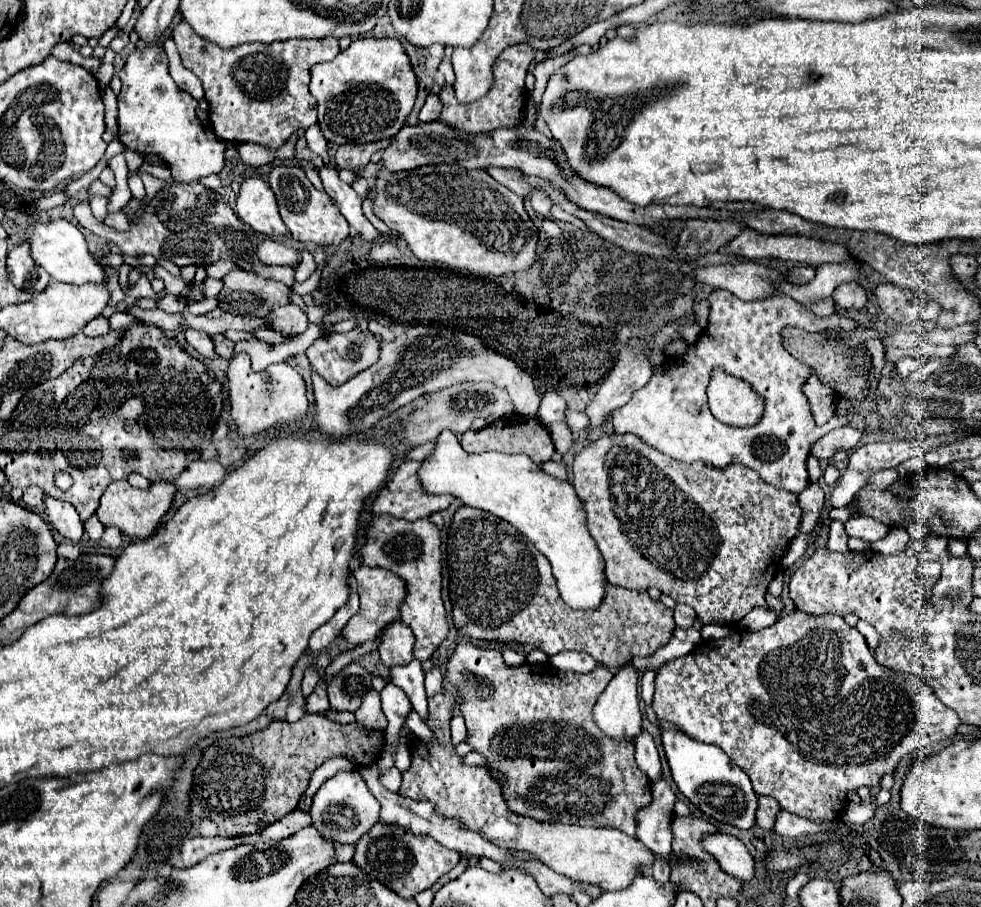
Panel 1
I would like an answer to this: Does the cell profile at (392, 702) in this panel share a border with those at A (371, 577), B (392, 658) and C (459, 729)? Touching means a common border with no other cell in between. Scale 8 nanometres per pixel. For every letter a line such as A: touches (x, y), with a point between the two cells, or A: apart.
A: apart
B: apart
C: apart

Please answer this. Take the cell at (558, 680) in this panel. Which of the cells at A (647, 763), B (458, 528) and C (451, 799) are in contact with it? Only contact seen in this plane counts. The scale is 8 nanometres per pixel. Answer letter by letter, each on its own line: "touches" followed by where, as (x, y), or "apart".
A: touches (637, 763)
B: touches (606, 667)
C: touches (559, 822)

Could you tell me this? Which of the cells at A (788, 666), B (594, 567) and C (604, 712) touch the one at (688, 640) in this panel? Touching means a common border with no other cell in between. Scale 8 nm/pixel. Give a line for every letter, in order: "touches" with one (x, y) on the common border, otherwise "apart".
A: touches (681, 656)
B: apart
C: touches (634, 666)

